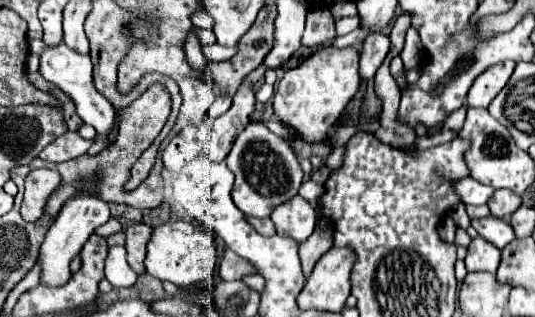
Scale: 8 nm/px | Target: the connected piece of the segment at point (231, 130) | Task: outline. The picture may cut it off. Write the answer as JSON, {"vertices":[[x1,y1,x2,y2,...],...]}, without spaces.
{"vertices":[[240,84,236,96,234,96,234,104,232,108,218,116,214,120,212,126,212,134,208,140,208,148,206,148,206,156,210,160,224,160,234,144,234,138,242,132,242,126,246,126,246,122,250,122,250,114,254,110,254,90,248,84]]}

